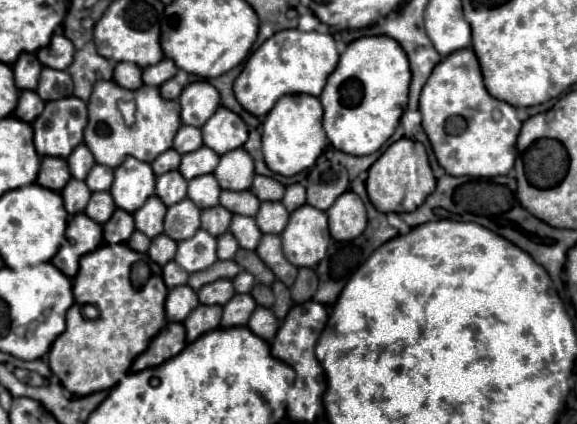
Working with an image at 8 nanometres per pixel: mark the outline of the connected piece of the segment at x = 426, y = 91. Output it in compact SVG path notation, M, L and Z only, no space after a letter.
M459 49L439 61L423 85L419 111L435 157L449 175L493 178L507 175L515 165L515 143L521 131L517 109L487 93L471 49Z

